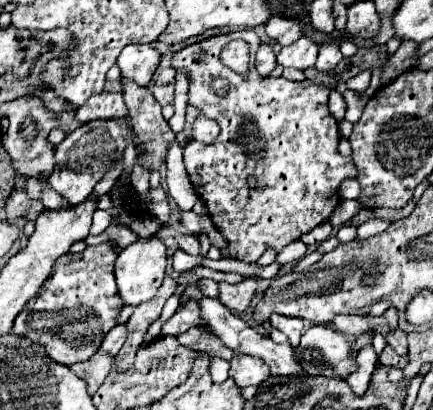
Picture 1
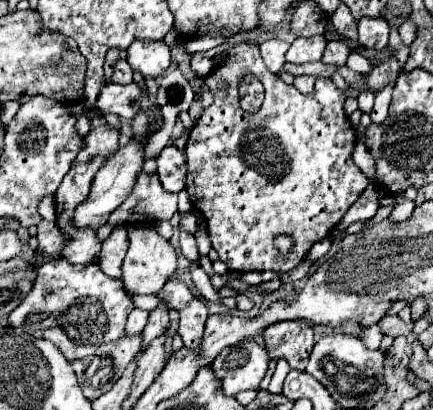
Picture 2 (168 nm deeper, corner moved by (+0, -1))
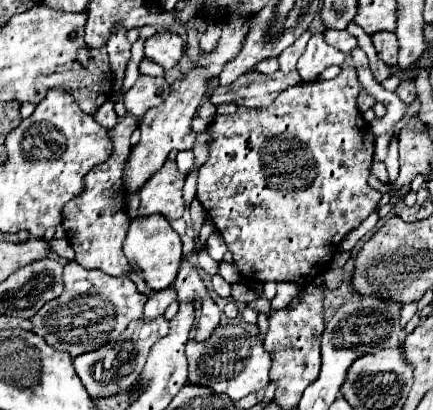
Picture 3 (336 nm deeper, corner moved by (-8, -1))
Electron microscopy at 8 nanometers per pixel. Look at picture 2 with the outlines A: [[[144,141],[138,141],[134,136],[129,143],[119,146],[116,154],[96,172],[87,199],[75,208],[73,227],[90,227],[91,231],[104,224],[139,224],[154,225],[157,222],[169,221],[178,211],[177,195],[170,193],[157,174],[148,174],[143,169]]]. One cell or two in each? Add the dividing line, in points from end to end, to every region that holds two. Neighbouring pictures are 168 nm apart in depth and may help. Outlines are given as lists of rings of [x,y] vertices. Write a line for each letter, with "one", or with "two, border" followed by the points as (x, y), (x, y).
A: two, border (141, 169), (135, 178), (133, 187), (123, 201), (107, 217), (107, 222)

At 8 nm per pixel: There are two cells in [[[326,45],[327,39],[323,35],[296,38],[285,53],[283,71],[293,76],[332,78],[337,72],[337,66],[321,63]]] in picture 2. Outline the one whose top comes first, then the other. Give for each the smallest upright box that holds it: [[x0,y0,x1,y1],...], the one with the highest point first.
[[285,35,327,64],[283,61,337,78]]

